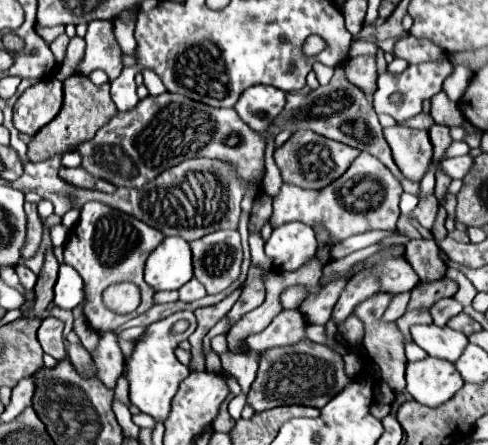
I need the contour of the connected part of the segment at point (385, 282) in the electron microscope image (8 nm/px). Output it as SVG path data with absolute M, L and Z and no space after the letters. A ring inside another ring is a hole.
M392 258L392 260L380 262L380 264L372 266L372 270L378 272L384 292L390 292L390 294L410 292L420 282L420 278L412 270L412 266L402 258Z

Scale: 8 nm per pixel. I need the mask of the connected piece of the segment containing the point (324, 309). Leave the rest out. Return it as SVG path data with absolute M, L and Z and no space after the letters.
M348 280L330 282L326 286L322 286L318 294L310 294L306 298L306 306L300 306L298 310L302 312L302 316L306 318L308 324L320 324L320 326L324 326L330 320L332 308L334 308L342 288L346 286L346 282Z

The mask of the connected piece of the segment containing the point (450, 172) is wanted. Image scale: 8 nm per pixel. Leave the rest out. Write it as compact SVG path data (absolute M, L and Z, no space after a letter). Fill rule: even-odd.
M468 154L466 156L456 156L456 158L446 158L440 164L442 172L450 178L464 178L466 172L470 170L470 166L472 166L472 156L468 156Z

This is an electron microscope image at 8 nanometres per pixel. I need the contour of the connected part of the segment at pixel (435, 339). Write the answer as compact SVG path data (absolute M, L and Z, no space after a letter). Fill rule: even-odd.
M436 324L430 326L412 326L412 340L424 348L434 358L444 358L448 362L456 362L462 350L468 344L466 334L456 332L448 326L440 328Z

